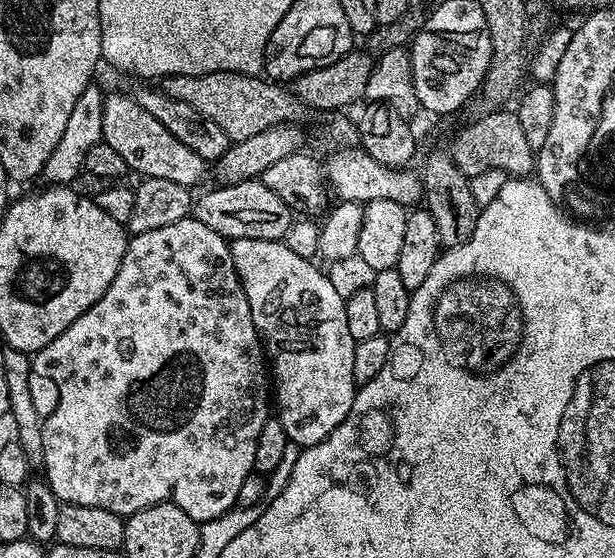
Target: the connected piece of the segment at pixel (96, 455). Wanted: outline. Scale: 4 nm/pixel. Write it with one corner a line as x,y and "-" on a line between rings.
188,216
178,223
130,237
123,264
111,280
111,288
75,324
71,324
47,348
32,355
34,375
46,374
57,385
57,403
53,411
44,415
41,423
43,432
43,474
44,481
55,492
58,502
64,504
87,504
87,508
107,508
128,516
160,502
171,502
183,508
191,520
198,524
217,520
228,510
237,506
239,487
249,474
254,473
255,444
263,424
271,417
271,378
267,373
267,355
251,320
251,308
241,287
235,264
231,260
230,243
219,232
215,232
199,219

